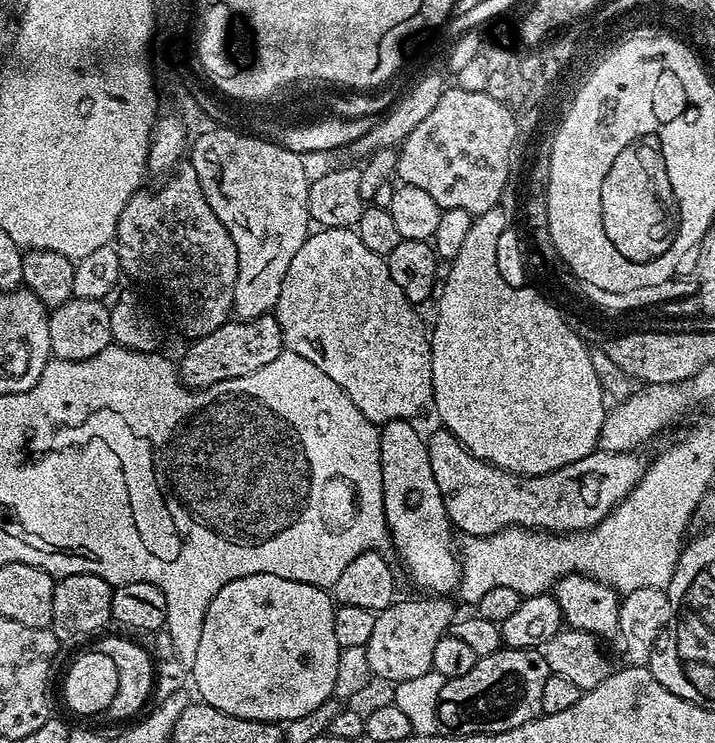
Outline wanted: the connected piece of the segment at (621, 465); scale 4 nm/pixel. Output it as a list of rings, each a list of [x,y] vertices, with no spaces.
[[[439,431],[427,437],[430,470],[434,470],[434,482],[438,482],[438,494],[442,494],[449,522],[457,533],[465,532],[468,538],[494,536],[507,528],[535,528],[541,533],[557,534],[587,532],[599,526],[636,489],[646,471],[646,460],[639,456],[639,451],[597,450],[557,472],[548,472],[545,476],[519,476],[470,454],[453,432]]]

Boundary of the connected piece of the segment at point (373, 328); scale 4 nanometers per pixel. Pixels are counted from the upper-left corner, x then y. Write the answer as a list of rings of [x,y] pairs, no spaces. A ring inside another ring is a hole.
[[[320,228],[313,231],[308,239],[302,242],[298,254],[294,254],[290,266],[286,270],[286,278],[282,278],[282,294],[278,294],[278,302],[274,309],[276,321],[280,323],[280,329],[284,335],[284,347],[291,354],[302,354],[303,360],[314,362],[315,368],[322,370],[326,378],[334,378],[335,384],[342,386],[346,394],[350,394],[350,402],[366,414],[367,423],[373,426],[382,426],[391,420],[410,420],[415,421],[419,412],[424,412],[433,407],[432,402],[432,383],[434,382],[434,370],[432,369],[432,341],[429,329],[424,329],[424,324],[420,321],[417,309],[406,298],[406,294],[390,278],[388,261],[383,256],[374,254],[374,250],[366,250],[362,246],[362,238],[351,228]]]

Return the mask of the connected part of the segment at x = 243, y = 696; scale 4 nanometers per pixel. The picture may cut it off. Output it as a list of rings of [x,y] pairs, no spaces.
[[[250,574],[249,576],[236,576],[234,582],[220,585],[218,594],[212,595],[212,601],[204,609],[204,625],[202,638],[198,642],[198,654],[194,654],[194,662],[190,665],[192,680],[196,683],[196,692],[201,701],[226,714],[234,714],[238,718],[254,718],[280,724],[294,718],[302,718],[312,710],[318,710],[322,702],[333,699],[336,689],[336,679],[339,674],[339,658],[342,649],[338,646],[338,638],[334,630],[334,600],[321,585],[294,582],[278,574]]]

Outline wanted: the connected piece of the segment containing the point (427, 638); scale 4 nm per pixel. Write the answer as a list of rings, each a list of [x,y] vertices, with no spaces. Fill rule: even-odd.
[[[424,598],[428,600],[397,599],[386,610],[376,613],[374,630],[370,634],[367,650],[370,670],[373,677],[380,680],[393,680],[400,684],[412,676],[412,668],[429,667],[434,646],[444,636],[449,635],[450,629],[457,619],[456,608],[448,598]]]

